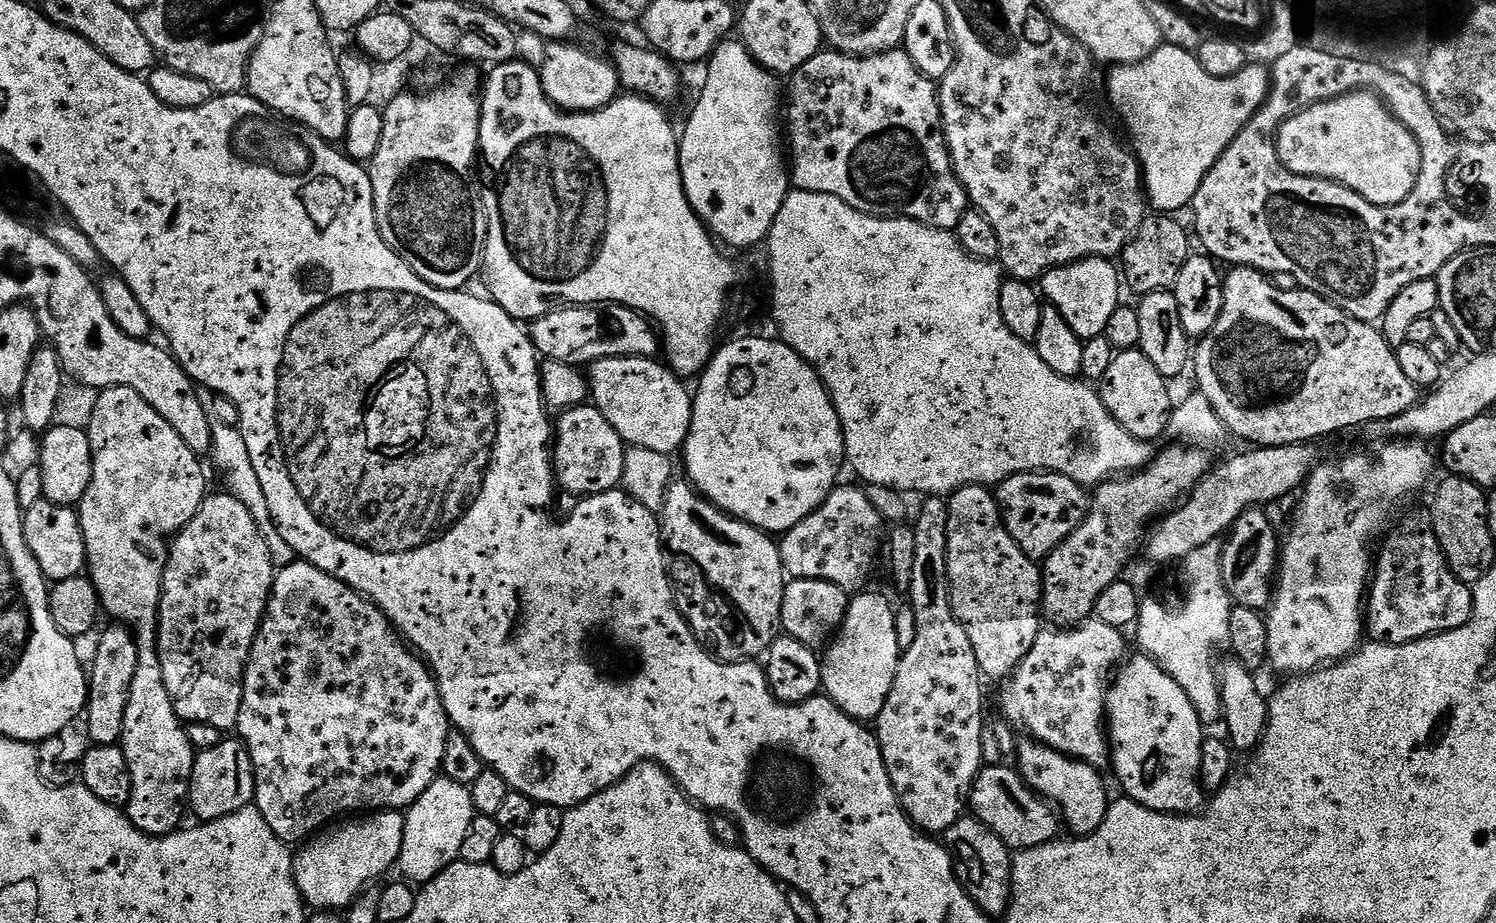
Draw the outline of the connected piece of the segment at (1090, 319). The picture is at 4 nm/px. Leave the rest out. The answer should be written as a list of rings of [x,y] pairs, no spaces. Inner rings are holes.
[[[1091,256],[1085,260],[1079,260],[1073,264],[1066,266],[1058,266],[1051,268],[1039,281],[1038,288],[1042,293],[1043,299],[1049,305],[1062,314],[1062,318],[1066,318],[1066,322],[1070,322],[1070,330],[1074,330],[1074,334],[1078,334],[1083,341],[1098,338],[1105,335],[1107,326],[1110,324],[1110,318],[1113,317],[1116,308],[1121,306],[1120,284],[1122,288],[1122,276],[1111,259],[1102,256]]]

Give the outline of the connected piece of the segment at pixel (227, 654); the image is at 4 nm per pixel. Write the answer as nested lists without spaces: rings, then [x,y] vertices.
[[[227,491],[209,494],[204,497],[198,514],[181,532],[177,532],[168,549],[168,565],[164,571],[164,593],[160,599],[160,631],[158,633],[158,647],[162,658],[162,678],[166,682],[166,690],[172,699],[172,705],[181,721],[188,724],[209,724],[218,726],[221,730],[235,729],[238,722],[238,710],[242,706],[242,690],[244,689],[244,671],[254,646],[256,631],[264,620],[264,613],[268,610],[268,600],[272,597],[272,582],[276,578],[278,569],[272,564],[270,540],[260,533],[261,521],[250,512],[234,495]]]

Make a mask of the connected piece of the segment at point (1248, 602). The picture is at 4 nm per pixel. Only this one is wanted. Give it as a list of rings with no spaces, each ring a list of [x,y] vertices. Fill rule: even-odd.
[[[1260,506],[1245,510],[1227,533],[1222,554],[1222,578],[1233,605],[1257,610],[1267,609],[1272,602],[1282,551],[1281,537],[1276,537],[1276,528],[1264,512],[1267,511]]]

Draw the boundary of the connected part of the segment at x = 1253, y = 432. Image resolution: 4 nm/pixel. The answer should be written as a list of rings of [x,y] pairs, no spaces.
[[[1239,266],[1233,267],[1231,269],[1232,273],[1227,273],[1224,276],[1224,302],[1222,304],[1222,314],[1218,318],[1218,322],[1214,326],[1214,330],[1210,330],[1210,334],[1208,336],[1203,337],[1195,345],[1194,348],[1194,370],[1196,366],[1196,380],[1198,383],[1199,391],[1203,392],[1205,396],[1207,396],[1208,400],[1214,406],[1214,410],[1220,416],[1220,421],[1224,423],[1225,429],[1229,433],[1237,432],[1238,435],[1241,436],[1244,440],[1249,440],[1249,445],[1255,446],[1257,448],[1273,448],[1274,446],[1290,446],[1291,444],[1306,444],[1309,442],[1316,442],[1316,439],[1319,436],[1332,436],[1335,432],[1344,432],[1347,428],[1360,428],[1363,424],[1373,424],[1373,426],[1379,425],[1381,422],[1389,420],[1390,418],[1394,418],[1398,414],[1402,414],[1406,410],[1410,410],[1416,403],[1418,402],[1418,389],[1414,386],[1414,382],[1410,382],[1410,378],[1406,378],[1406,374],[1402,370],[1402,366],[1398,366],[1398,358],[1396,357],[1396,349],[1392,348],[1391,345],[1388,344],[1387,339],[1381,332],[1381,329],[1377,327],[1375,323],[1359,320],[1358,318],[1354,318],[1348,312],[1344,312],[1338,307],[1336,304],[1333,304],[1331,299],[1326,296],[1320,295],[1319,292],[1314,292],[1311,290],[1305,290],[1300,286],[1292,286],[1296,288],[1288,289],[1288,288],[1279,288],[1278,285],[1275,284],[1275,279],[1269,278],[1265,273],[1259,272],[1256,268],[1241,268]]]

